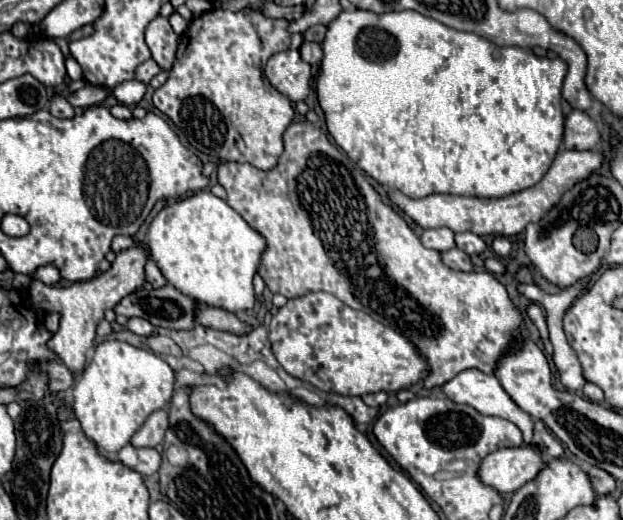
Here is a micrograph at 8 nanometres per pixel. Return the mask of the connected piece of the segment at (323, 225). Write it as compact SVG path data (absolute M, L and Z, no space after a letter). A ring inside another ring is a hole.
M307 120L293 122L283 138L285 152L273 170L263 172L239 162L219 162L217 166L219 184L227 190L227 204L267 238L267 252L259 266L267 288L285 298L305 296L307 292L329 292L347 306L363 310L381 324L395 328L429 360L431 372L425 378L425 390L443 386L469 368L493 374L509 342L525 332L521 314L509 300L505 286L489 272L457 272L445 266L441 254L421 244L405 218L381 200L377 190L367 182L365 172L319 126ZM365 216L371 232L371 252L375 254L375 264L369 268L365 268Z

